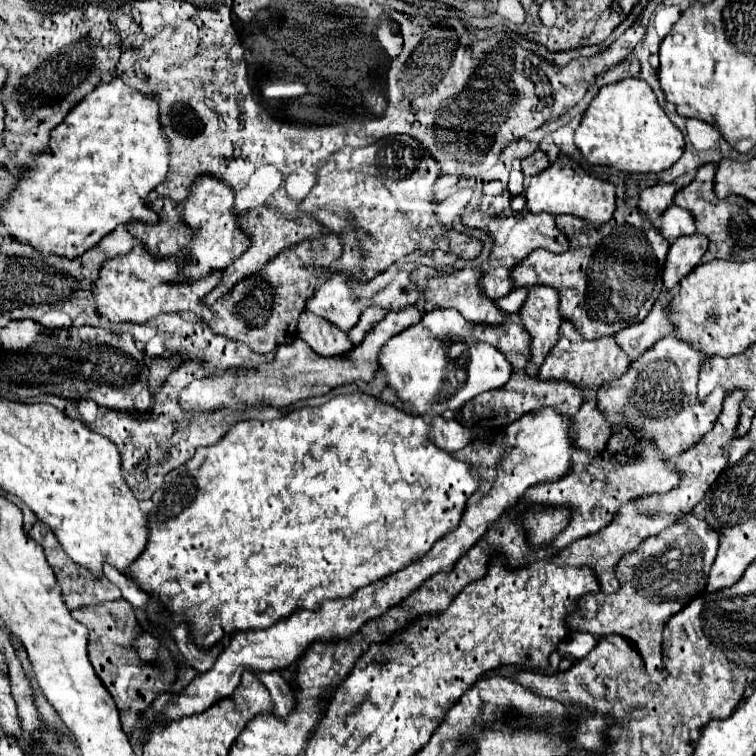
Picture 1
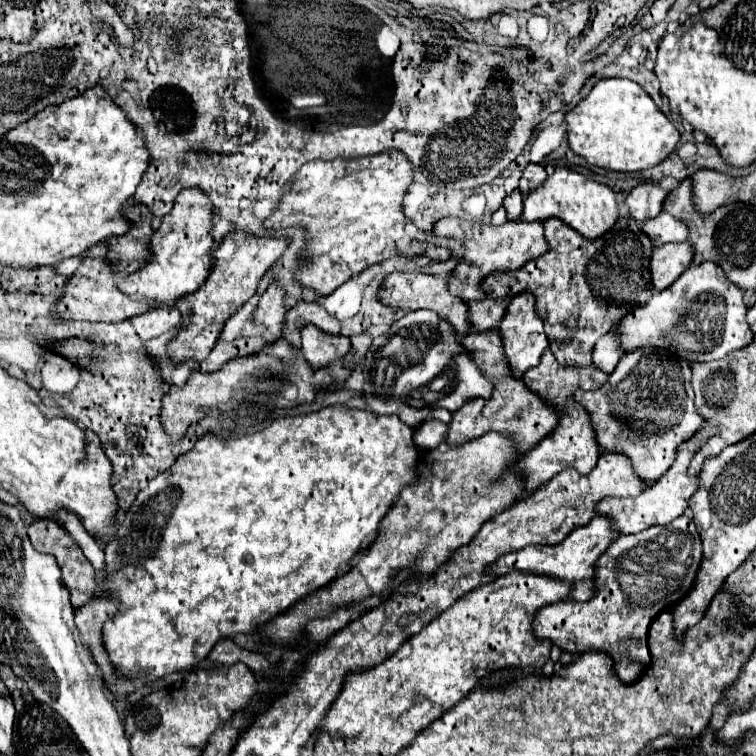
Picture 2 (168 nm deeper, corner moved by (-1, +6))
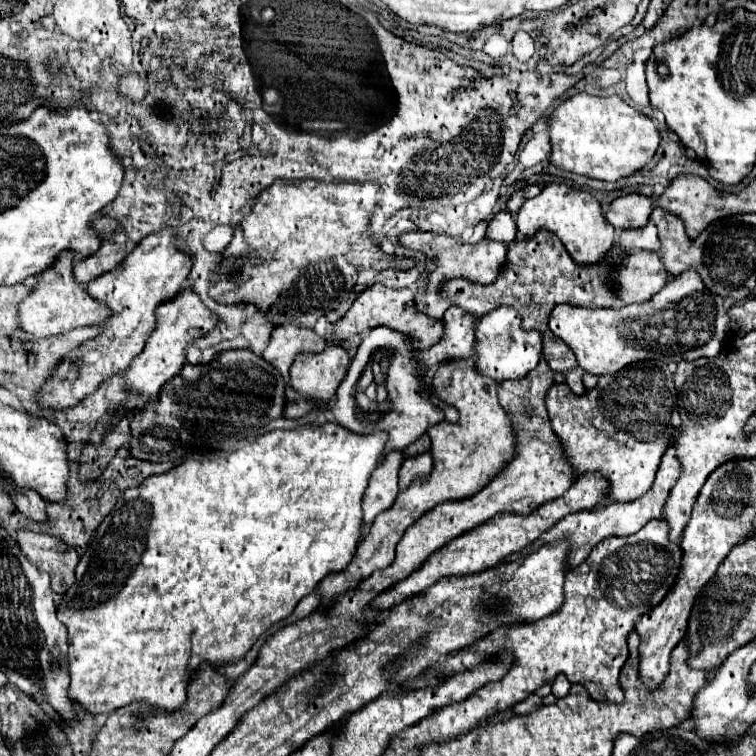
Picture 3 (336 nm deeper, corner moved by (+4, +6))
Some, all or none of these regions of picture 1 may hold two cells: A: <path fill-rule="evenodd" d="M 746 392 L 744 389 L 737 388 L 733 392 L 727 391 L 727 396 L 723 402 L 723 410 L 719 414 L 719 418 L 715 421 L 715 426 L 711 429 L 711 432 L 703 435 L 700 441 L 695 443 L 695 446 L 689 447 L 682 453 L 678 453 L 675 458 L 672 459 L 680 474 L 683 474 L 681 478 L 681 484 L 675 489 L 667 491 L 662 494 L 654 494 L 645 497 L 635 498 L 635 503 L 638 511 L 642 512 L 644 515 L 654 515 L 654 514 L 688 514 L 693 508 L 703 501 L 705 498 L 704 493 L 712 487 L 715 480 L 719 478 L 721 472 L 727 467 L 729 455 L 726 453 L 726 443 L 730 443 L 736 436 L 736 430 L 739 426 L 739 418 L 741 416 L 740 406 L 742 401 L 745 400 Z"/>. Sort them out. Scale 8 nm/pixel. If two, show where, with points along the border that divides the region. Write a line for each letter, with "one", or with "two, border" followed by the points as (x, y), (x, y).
A: one

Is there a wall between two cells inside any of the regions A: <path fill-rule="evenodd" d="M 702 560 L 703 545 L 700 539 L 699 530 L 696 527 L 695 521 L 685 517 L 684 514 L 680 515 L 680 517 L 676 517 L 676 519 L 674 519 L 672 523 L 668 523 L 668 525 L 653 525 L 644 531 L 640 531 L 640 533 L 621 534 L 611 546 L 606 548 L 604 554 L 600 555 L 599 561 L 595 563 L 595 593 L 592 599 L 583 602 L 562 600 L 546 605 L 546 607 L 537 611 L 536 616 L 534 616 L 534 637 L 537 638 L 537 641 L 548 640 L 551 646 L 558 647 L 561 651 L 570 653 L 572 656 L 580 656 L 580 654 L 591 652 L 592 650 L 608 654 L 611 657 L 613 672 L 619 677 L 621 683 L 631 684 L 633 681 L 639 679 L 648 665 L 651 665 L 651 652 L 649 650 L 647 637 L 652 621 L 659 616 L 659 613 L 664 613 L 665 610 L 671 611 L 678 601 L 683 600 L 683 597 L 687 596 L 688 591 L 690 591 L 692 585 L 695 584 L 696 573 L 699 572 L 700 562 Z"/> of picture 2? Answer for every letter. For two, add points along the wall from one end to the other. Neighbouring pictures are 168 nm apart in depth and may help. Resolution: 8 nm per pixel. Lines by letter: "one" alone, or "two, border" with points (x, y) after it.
A: one

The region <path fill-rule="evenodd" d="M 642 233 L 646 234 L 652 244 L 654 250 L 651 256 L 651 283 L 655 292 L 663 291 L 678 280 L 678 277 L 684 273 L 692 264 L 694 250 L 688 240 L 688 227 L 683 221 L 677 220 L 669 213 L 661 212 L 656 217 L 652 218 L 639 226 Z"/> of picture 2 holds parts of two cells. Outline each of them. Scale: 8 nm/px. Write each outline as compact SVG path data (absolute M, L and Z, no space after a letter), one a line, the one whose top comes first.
M661 212L639 226L654 246L668 243L683 243L688 240L688 227L683 221L677 220L669 213Z
M688 241L654 246L649 267L653 290L663 291L676 282L692 264L693 254L693 247Z

